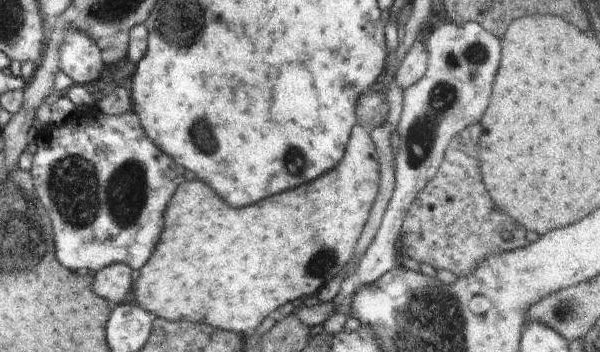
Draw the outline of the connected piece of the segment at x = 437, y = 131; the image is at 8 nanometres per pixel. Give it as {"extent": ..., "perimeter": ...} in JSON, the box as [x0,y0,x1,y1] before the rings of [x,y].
{"extent":[324,21,500,335],"perimeter":[[[450,21],[425,33],[429,62],[421,80],[403,91],[403,108],[397,125],[400,144],[395,157],[395,182],[388,207],[372,243],[366,248],[356,269],[344,278],[338,295],[333,299],[335,312],[324,320],[327,334],[336,335],[344,330],[349,317],[345,310],[360,288],[373,284],[379,277],[395,268],[399,249],[401,225],[419,191],[437,174],[450,140],[468,126],[481,121],[490,103],[492,81],[500,61],[500,43],[495,35],[479,23],[455,24]]]}

